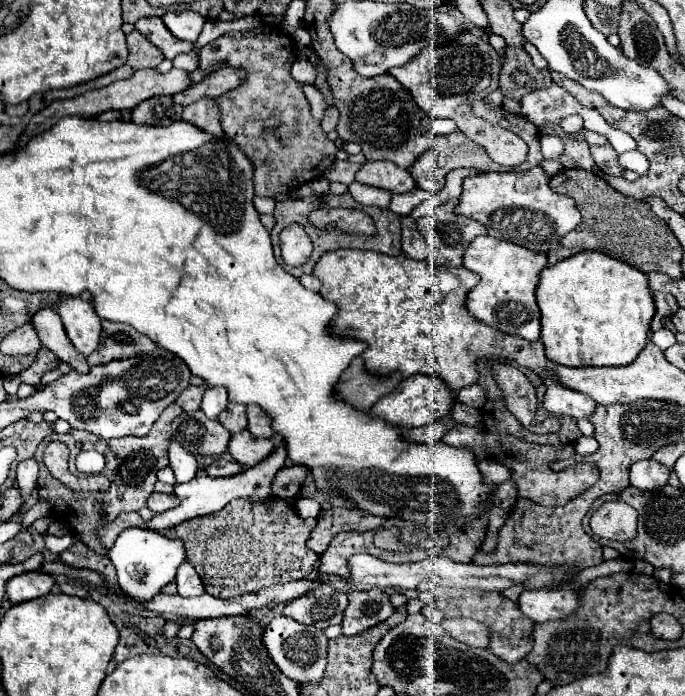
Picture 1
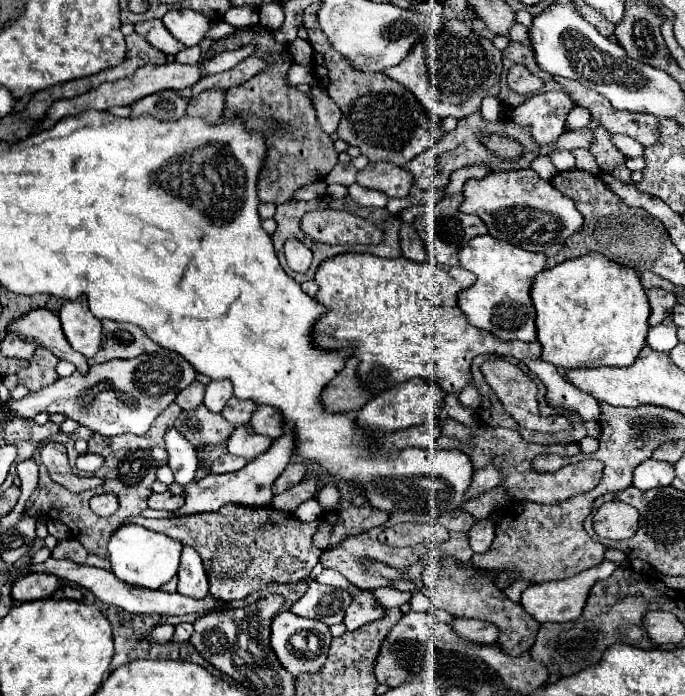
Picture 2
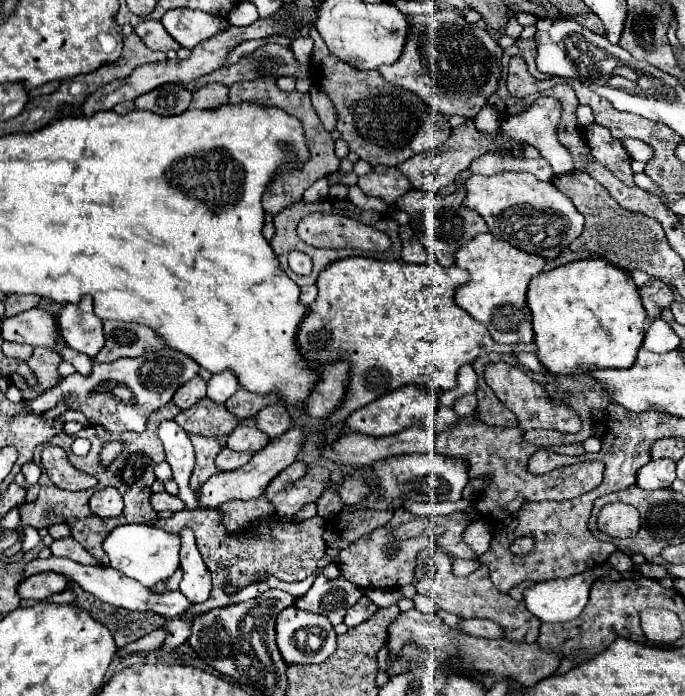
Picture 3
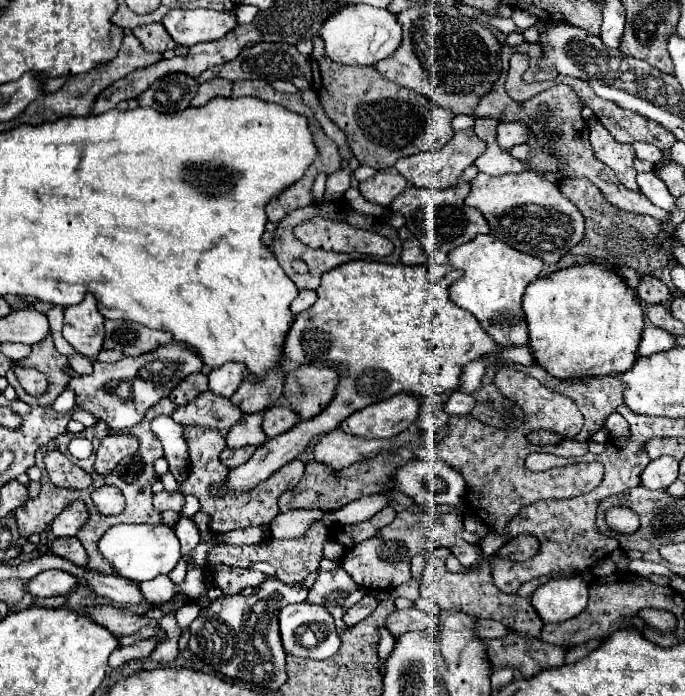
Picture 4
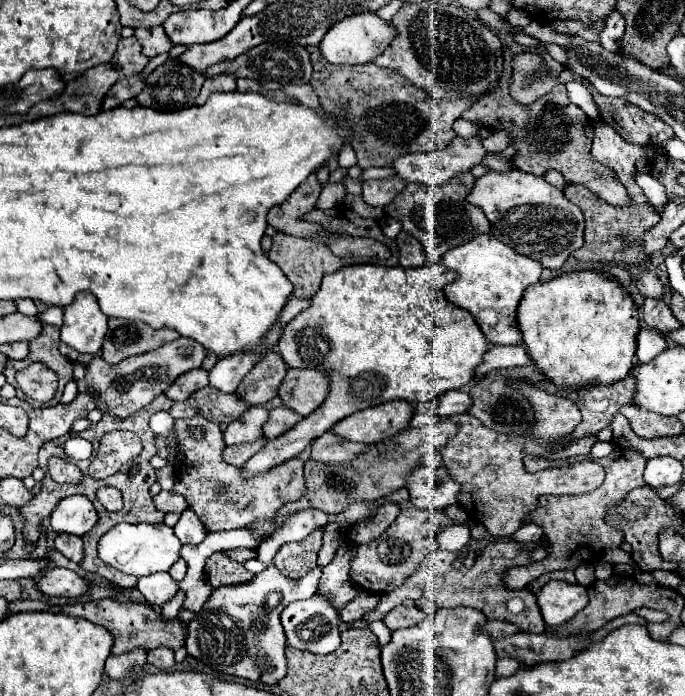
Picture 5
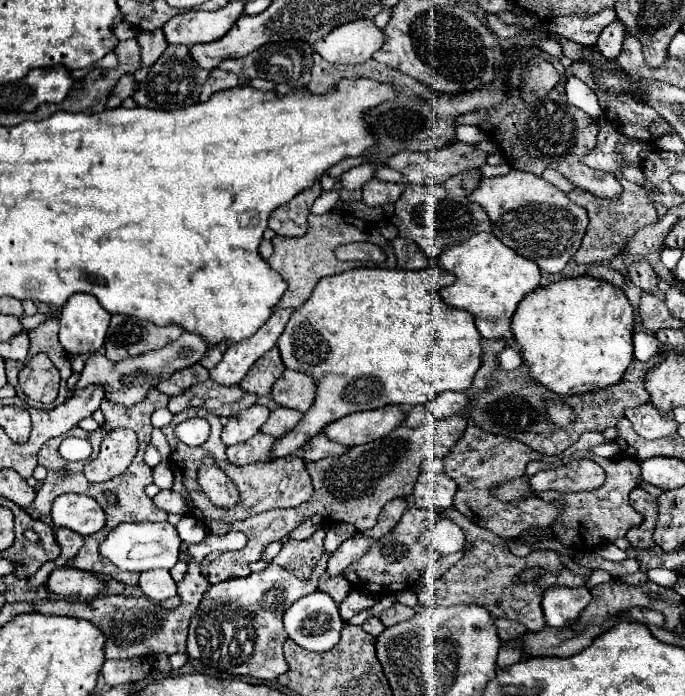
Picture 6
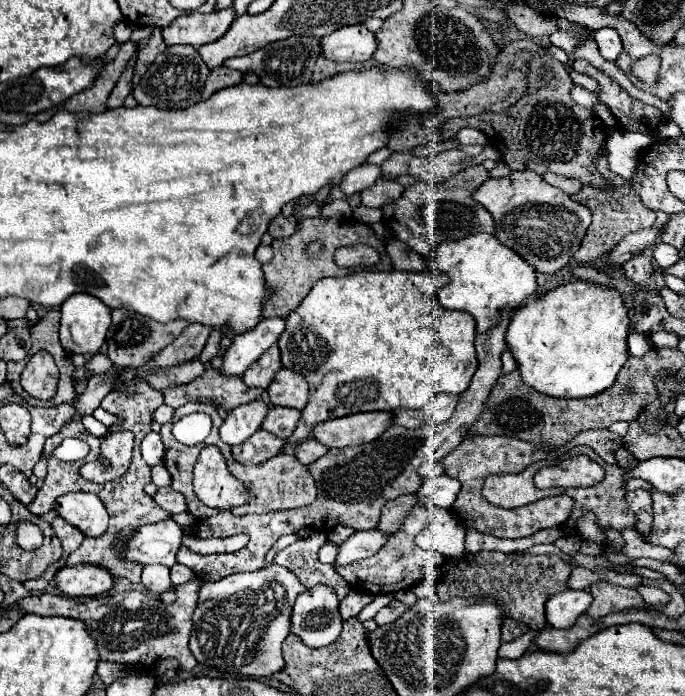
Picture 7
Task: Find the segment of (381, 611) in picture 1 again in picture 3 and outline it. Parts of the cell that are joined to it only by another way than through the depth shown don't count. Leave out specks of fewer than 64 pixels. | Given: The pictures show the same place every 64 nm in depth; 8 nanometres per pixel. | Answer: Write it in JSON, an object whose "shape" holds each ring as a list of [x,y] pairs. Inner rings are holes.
{"shape":[[[362,596],[362,600],[360,600],[358,604],[354,604],[354,606],[346,612],[344,624],[350,626],[350,628],[354,628],[354,626],[362,624],[364,620],[368,620],[376,610],[378,610],[378,606],[376,606],[372,600],[368,600],[366,596]]]}

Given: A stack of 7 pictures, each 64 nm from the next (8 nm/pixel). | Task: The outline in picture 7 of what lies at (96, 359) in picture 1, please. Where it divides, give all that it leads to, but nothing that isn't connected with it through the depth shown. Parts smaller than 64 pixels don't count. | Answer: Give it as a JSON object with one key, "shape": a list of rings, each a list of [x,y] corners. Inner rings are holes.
{"shape":[[[116,308],[116,310],[112,310],[112,326],[106,334],[108,358],[112,360],[112,364],[124,366],[124,368],[140,368],[140,366],[148,364],[170,342],[174,342],[176,336],[180,336],[186,326],[188,326],[188,320],[172,320],[168,324],[160,324],[148,316],[140,316],[138,312],[128,312],[126,308]]]}

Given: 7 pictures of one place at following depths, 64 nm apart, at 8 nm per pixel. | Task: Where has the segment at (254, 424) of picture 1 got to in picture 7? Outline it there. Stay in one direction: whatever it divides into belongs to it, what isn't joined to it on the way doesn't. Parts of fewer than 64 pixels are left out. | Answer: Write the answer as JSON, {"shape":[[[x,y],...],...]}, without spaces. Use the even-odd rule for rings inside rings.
{"shape":[[[272,406],[272,408],[268,408],[268,414],[262,422],[262,428],[276,434],[282,440],[288,440],[296,428],[298,418],[300,418],[300,412],[296,408]]]}

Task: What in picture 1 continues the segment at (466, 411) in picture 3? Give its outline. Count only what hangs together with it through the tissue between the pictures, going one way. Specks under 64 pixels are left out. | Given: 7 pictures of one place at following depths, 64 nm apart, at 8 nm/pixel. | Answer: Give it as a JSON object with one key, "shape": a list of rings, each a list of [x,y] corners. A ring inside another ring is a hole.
{"shape":[[[472,384],[472,386],[466,386],[458,392],[458,400],[466,406],[480,408],[486,402],[486,396],[484,396],[484,390],[478,384]]]}

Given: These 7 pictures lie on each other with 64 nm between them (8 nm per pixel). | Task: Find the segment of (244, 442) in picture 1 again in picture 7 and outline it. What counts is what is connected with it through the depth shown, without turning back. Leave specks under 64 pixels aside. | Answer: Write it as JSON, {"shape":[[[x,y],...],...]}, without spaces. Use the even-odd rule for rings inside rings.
{"shape":[[[254,400],[252,404],[244,404],[228,412],[228,416],[220,426],[222,442],[234,446],[248,440],[260,428],[266,412],[268,412],[268,406],[262,400]]]}

